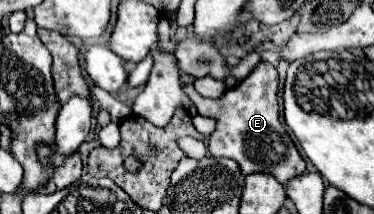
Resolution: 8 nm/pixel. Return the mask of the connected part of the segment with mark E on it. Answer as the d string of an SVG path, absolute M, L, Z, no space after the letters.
M260 62L254 70L232 90L226 90L218 99L205 98L196 92L192 84L182 86L184 94L196 106L198 114L218 120L216 130L208 138L208 150L212 156L224 156L238 162L242 174L264 172L272 174L280 184L286 184L296 174L304 174L306 162L298 154L294 142L286 134L278 114L278 72L272 64Z

